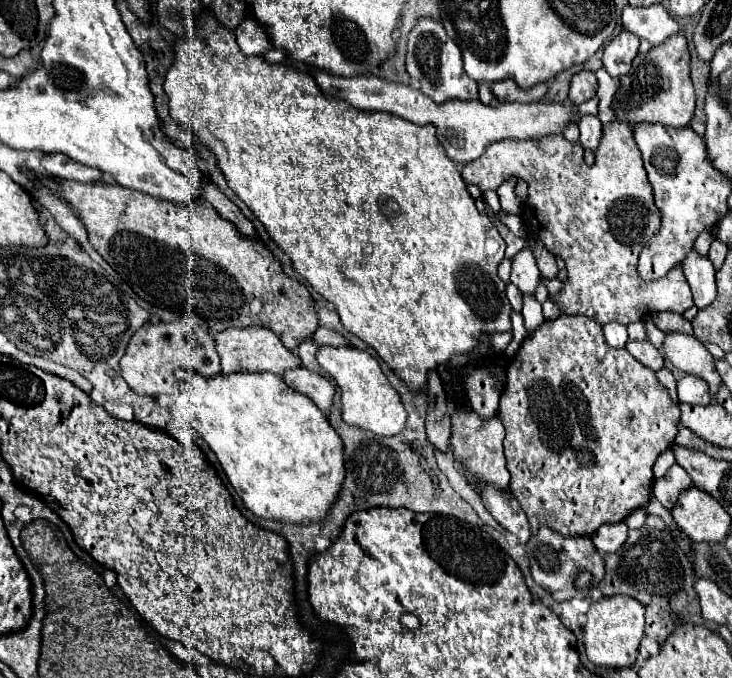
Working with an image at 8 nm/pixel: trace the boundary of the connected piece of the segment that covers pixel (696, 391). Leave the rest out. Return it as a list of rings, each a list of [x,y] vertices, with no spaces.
[[[684,375],[678,381],[678,401],[690,405],[708,405],[712,401],[708,383],[698,375]]]

